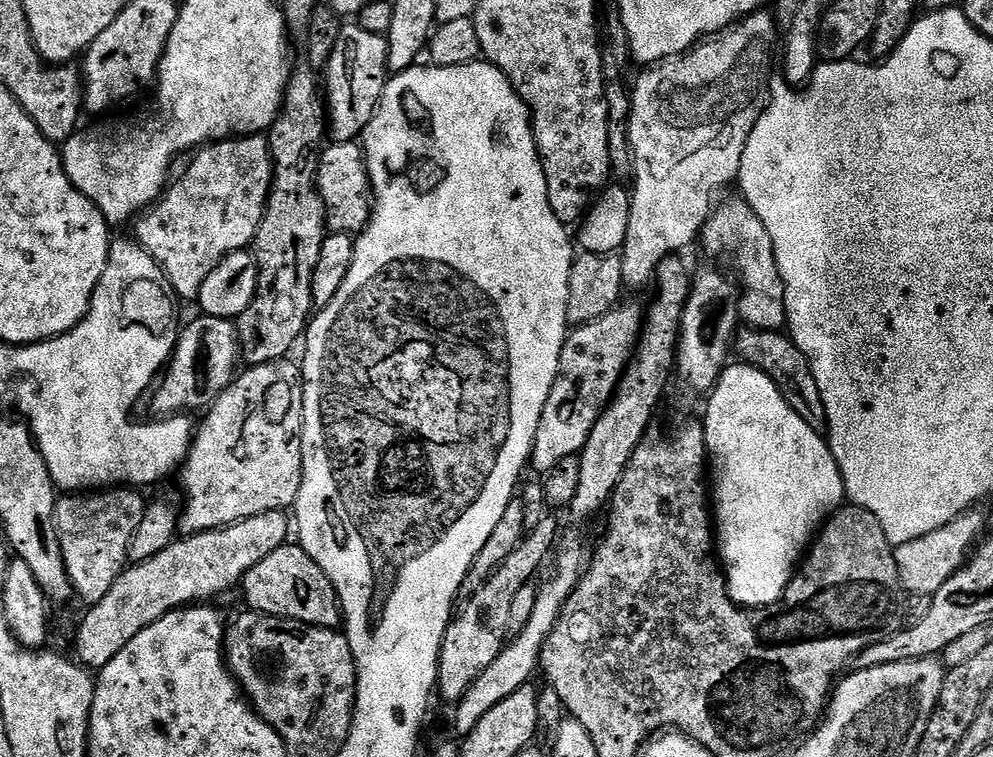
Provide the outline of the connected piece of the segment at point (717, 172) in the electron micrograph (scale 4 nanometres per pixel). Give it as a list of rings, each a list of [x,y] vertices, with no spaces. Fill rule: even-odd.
[[[761,10],[745,16],[738,24],[732,25],[731,28],[724,29],[715,38],[705,39],[694,48],[683,52],[681,56],[671,56],[668,60],[662,60],[659,64],[654,64],[643,69],[644,72],[636,80],[636,85],[631,85],[630,95],[632,109],[630,110],[628,120],[629,130],[629,150],[632,156],[632,177],[630,180],[630,195],[632,205],[630,206],[630,226],[626,226],[626,242],[620,249],[618,255],[621,262],[622,278],[624,279],[623,287],[644,288],[653,283],[656,275],[656,268],[660,260],[671,254],[683,253],[683,248],[688,248],[692,243],[701,239],[704,231],[704,223],[712,217],[712,213],[718,203],[720,191],[728,183],[735,181],[740,174],[740,163],[742,162],[742,150],[746,150],[746,142],[750,130],[758,122],[761,112],[764,111],[766,103],[766,93],[770,88],[770,77],[772,72],[772,47],[776,44],[776,20],[771,16],[771,11]]]

